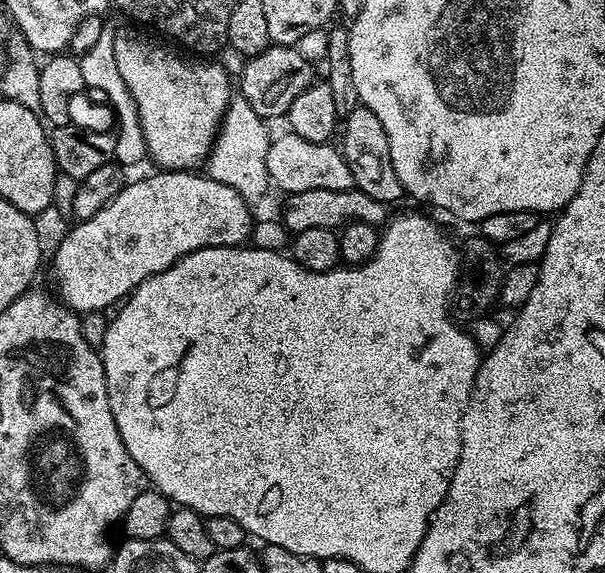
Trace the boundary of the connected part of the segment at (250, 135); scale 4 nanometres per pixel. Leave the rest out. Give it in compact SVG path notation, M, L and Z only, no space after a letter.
M232 98L228 101L228 109L220 122L220 132L212 144L212 151L206 161L206 174L212 180L230 186L230 190L238 190L242 198L249 202L260 200L264 191L270 188L268 171L266 170L266 154L270 143L265 117L257 114L243 98Z

